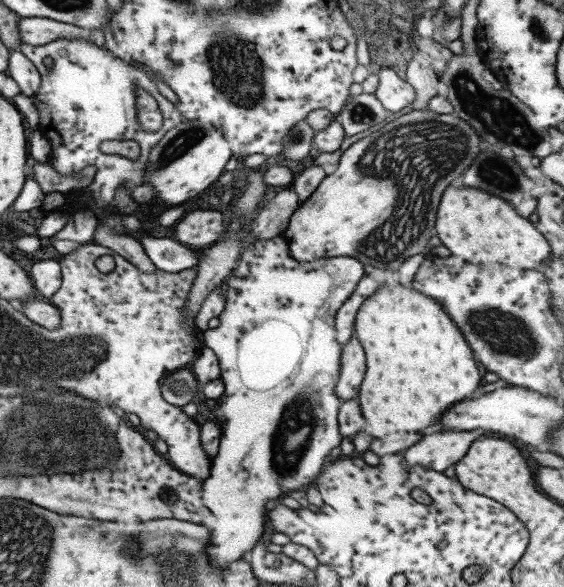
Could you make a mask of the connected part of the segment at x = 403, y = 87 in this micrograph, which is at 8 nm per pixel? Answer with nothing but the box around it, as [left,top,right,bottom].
[374,67,416,112]

